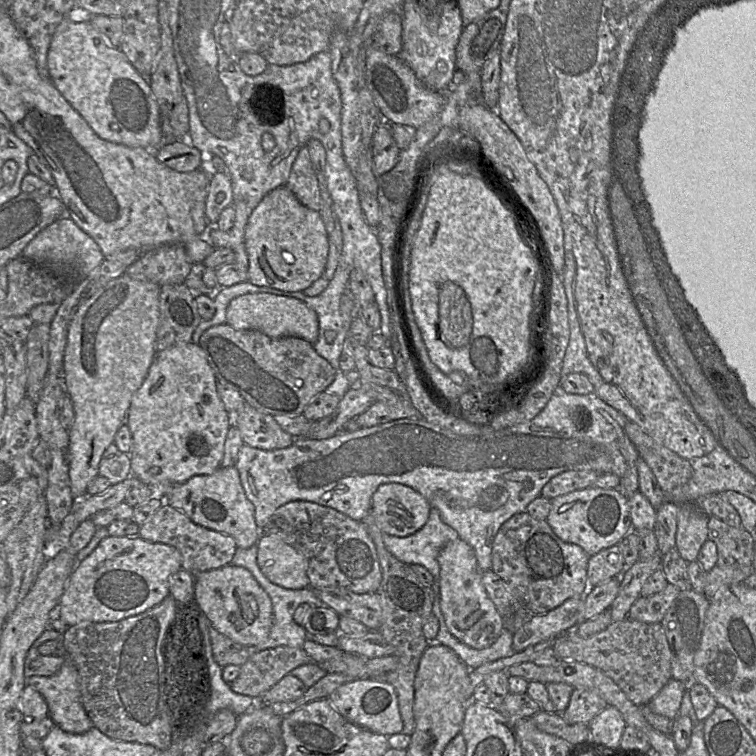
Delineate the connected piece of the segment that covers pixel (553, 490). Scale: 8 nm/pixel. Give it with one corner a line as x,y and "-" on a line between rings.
592,470
562,472
543,486
540,496
551,500
574,490
591,487
598,475
600,474

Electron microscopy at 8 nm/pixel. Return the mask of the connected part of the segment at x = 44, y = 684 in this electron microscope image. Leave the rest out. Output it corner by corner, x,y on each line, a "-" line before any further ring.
68,657
54,675
31,676
26,684
42,694
54,725
63,731
83,734
94,726
81,701
78,670

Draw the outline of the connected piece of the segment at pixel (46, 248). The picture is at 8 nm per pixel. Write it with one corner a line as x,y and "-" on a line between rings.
58,218
41,230
24,248
22,257
44,266
54,273
79,273
81,277
98,269
105,256
97,242
71,218

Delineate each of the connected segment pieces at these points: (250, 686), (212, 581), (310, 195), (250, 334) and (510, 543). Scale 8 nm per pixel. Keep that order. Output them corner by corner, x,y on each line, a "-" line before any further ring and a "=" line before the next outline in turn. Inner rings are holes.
278,646
261,650
253,654
240,668
240,674
230,685
237,694
259,699
262,694
277,684
284,676
302,665
314,663
303,648
=
228,564
194,576
195,601
216,630
244,646
256,646
269,637
272,601
248,569
=
307,145
299,150
286,186
304,206
320,212
321,195
=
227,323
211,326
203,332
198,345
203,349
217,381
236,389
245,402
262,413
300,415
305,407
334,381
336,371
321,357
313,344
300,337
271,338
256,329
236,330
=
529,513
513,515
499,529
492,548
492,571
499,576
532,615
545,614
569,598
582,598
587,585
587,565
590,556
578,545
562,541
546,520
533,518

